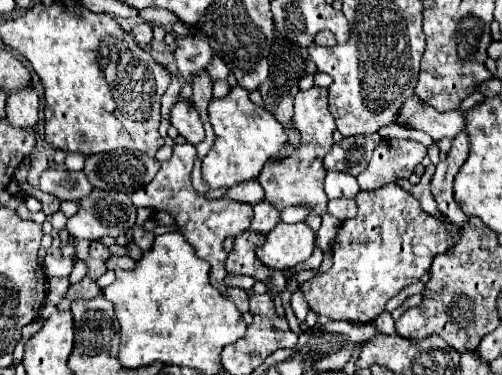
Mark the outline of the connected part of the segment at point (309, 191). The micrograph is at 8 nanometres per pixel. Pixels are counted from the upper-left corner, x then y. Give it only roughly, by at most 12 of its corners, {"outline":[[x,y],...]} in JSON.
{"outline":[[328,90],[294,96],[298,148],[270,160],[258,182],[276,210],[324,216],[322,160],[334,146]]}

